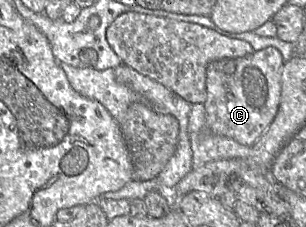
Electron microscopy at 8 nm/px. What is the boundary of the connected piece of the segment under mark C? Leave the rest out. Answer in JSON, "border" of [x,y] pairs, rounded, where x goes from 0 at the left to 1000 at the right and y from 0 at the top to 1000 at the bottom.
{"border":[[[895,207],[830,225],[791,256],[683,278],[673,304],[676,432],[667,449],[673,564],[699,595],[820,648],[905,502],[925,291],[922,242]]]}

